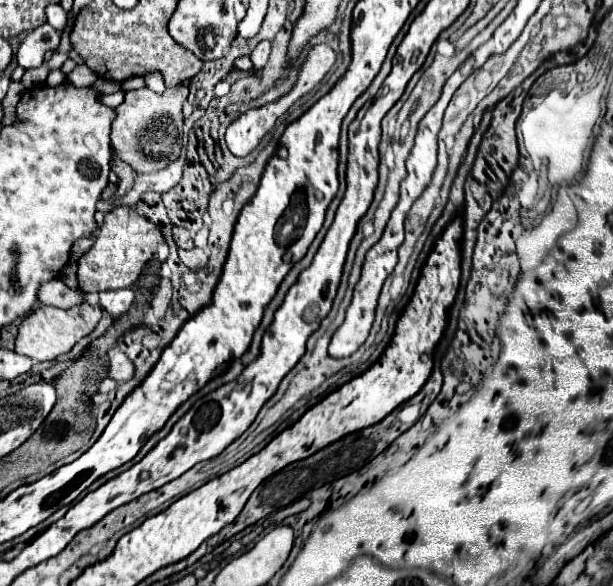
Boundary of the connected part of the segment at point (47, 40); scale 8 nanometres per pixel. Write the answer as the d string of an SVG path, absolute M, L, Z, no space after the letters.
M45 23L25 37L25 41L17 51L17 61L25 69L39 67L45 59L45 53L55 49L57 45L59 45L59 31L53 29L49 23Z

